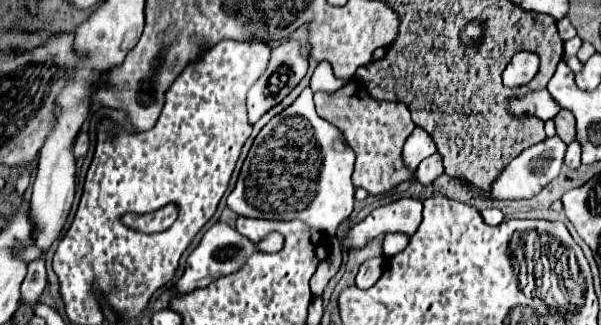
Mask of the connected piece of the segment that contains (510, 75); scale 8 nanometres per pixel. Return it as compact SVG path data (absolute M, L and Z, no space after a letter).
M520 51L511 57L511 61L503 71L505 87L520 87L526 85L537 74L539 57L537 53Z

